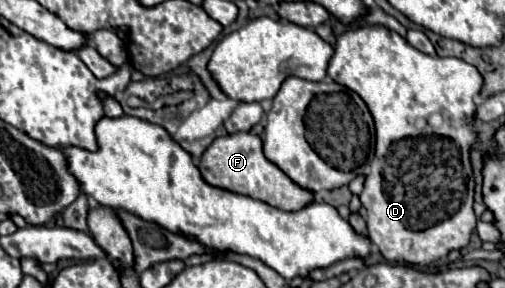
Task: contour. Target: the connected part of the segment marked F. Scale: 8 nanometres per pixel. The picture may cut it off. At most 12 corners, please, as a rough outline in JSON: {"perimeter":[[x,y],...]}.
{"perimeter":[[251,133],[217,137],[201,155],[213,187],[283,211],[313,199],[267,161]]}

